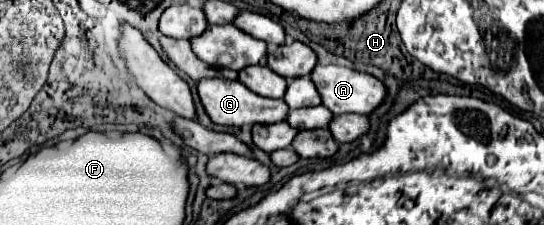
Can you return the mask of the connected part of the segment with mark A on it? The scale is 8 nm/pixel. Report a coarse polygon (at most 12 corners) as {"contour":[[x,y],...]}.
{"contour":[[315,65],[309,79],[333,113],[371,113],[385,87],[369,73]]}

